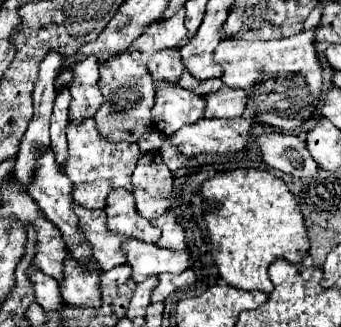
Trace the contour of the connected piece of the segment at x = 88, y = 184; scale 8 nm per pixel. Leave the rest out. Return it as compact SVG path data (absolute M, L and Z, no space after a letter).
M84 119L80 123L68 121L68 159L62 165L62 171L74 183L72 197L78 205L88 209L102 209L106 203L106 195L112 189L126 187L130 189L130 175L136 167L136 161L142 157L142 151L136 143L110 143L108 139L102 141L100 131L96 129L96 121Z

